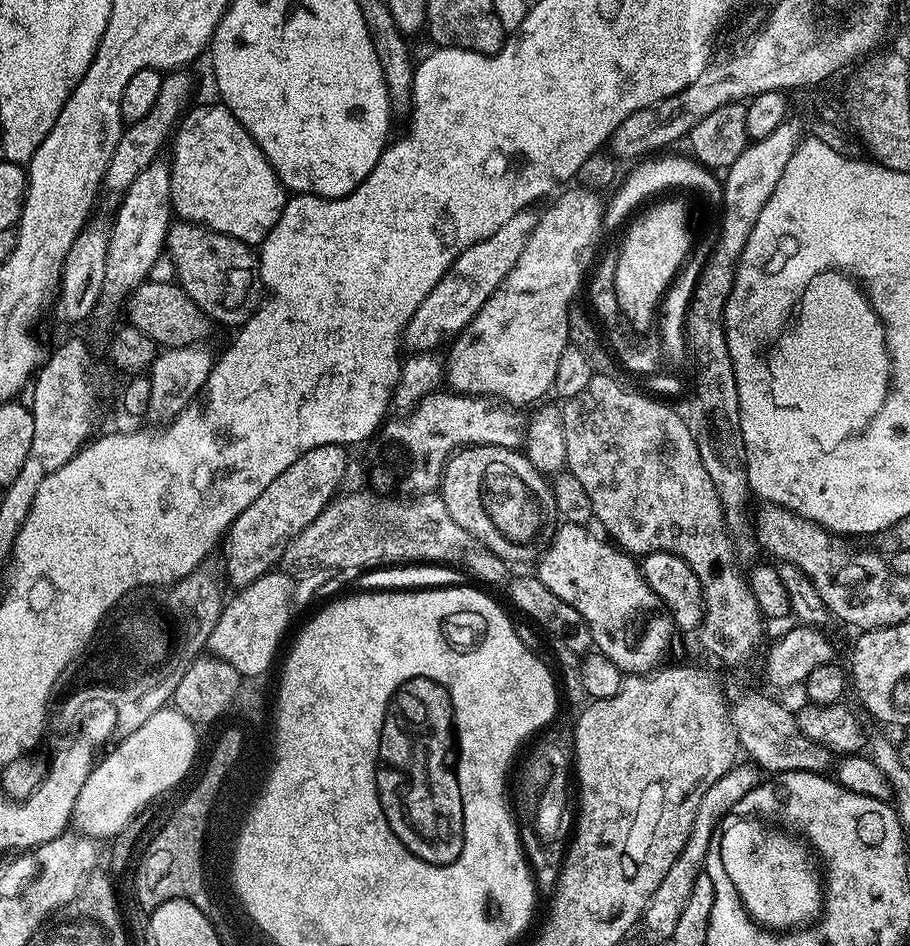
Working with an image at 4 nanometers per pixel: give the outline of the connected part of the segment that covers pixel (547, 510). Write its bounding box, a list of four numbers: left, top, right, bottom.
[442,444,558,565]

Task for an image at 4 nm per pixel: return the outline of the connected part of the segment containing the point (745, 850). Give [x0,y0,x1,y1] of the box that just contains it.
[716,818,822,930]

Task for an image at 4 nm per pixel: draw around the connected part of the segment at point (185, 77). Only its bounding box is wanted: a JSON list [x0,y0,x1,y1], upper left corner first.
[104,70,193,194]

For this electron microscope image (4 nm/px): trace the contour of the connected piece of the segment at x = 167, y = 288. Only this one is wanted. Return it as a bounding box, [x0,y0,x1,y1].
[126,279,210,349]

